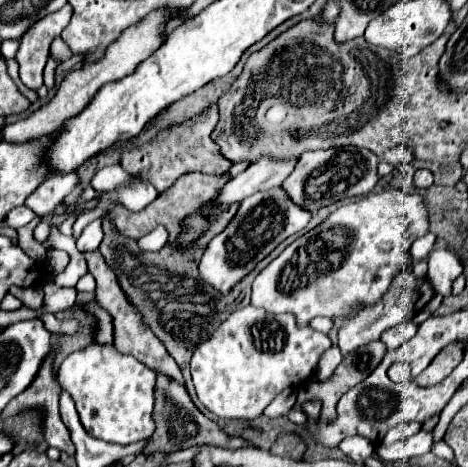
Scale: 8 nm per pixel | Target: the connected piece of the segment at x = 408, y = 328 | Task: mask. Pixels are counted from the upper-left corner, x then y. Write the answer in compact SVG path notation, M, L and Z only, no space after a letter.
M403 322L403 324L397 324L397 326L389 328L389 330L385 330L379 340L387 346L387 350L395 350L395 348L401 346L405 340L409 340L411 334L415 334L415 332L417 332L417 324L413 324L413 322Z

